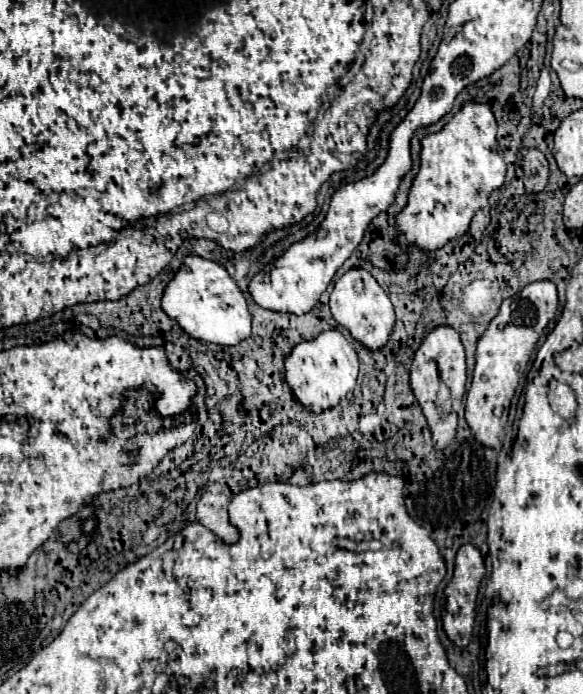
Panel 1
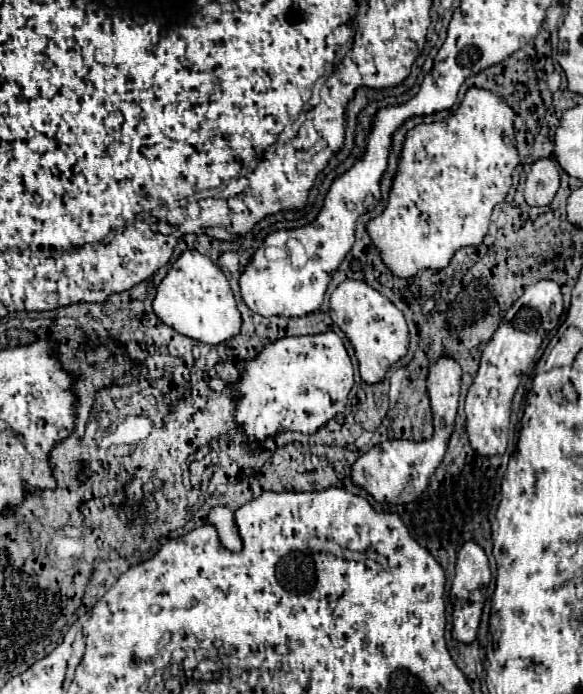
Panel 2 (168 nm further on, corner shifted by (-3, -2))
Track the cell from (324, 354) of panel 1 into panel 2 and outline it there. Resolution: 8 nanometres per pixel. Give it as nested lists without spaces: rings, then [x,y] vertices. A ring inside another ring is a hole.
[[[325,331],[325,333],[319,333],[319,335],[305,335],[305,337],[285,337],[285,339],[279,339],[279,341],[275,341],[275,343],[265,345],[265,349],[263,349],[253,361],[243,361],[243,365],[245,365],[245,373],[243,373],[241,381],[235,383],[235,385],[231,385],[233,395],[239,397],[239,401],[237,401],[237,411],[235,411],[235,421],[237,421],[237,423],[243,423],[245,435],[247,435],[251,441],[255,441],[255,443],[261,441],[261,439],[265,439],[265,437],[273,437],[273,435],[277,435],[279,431],[287,431],[287,429],[289,429],[289,431],[299,431],[299,433],[315,433],[315,431],[321,429],[329,419],[333,419],[337,413],[341,413],[341,411],[345,409],[345,401],[347,401],[349,391],[351,391],[351,387],[353,387],[353,383],[355,383],[355,377],[353,377],[353,363],[351,363],[349,355],[347,355],[347,349],[345,349],[341,337],[339,337],[337,333],[333,333],[333,331]]]

